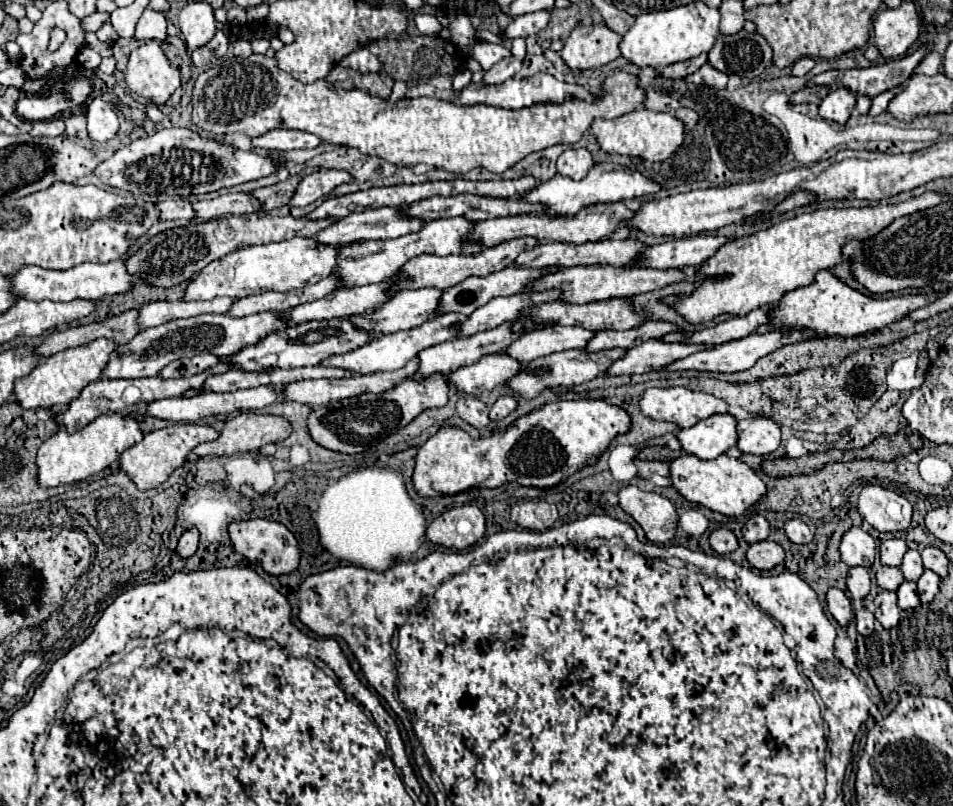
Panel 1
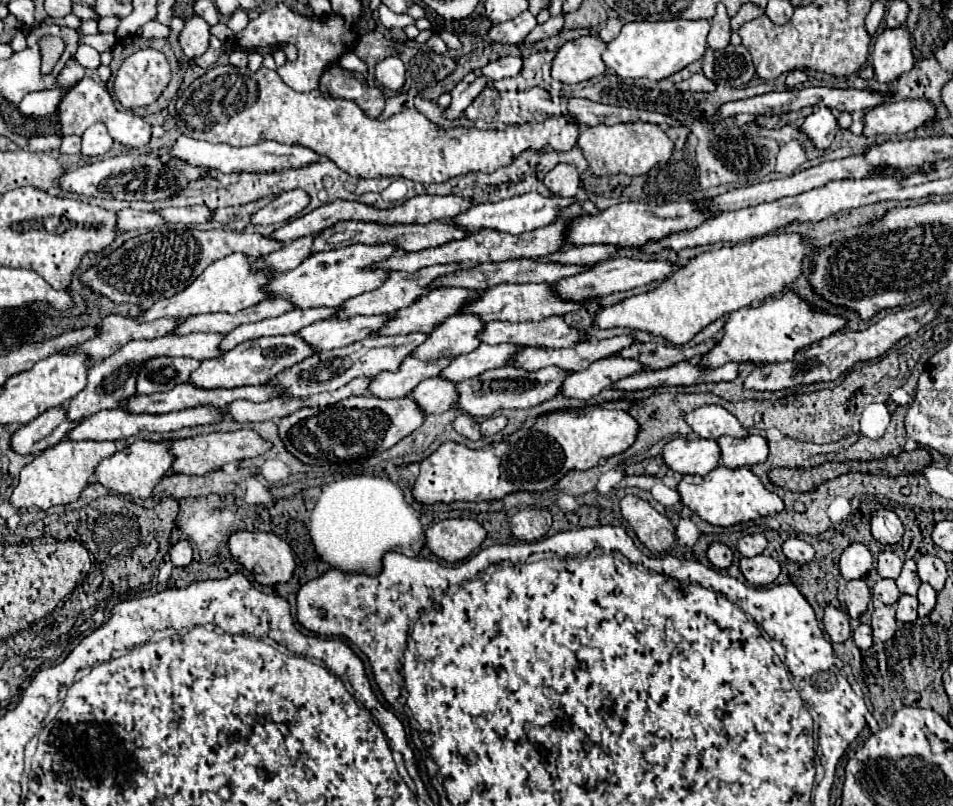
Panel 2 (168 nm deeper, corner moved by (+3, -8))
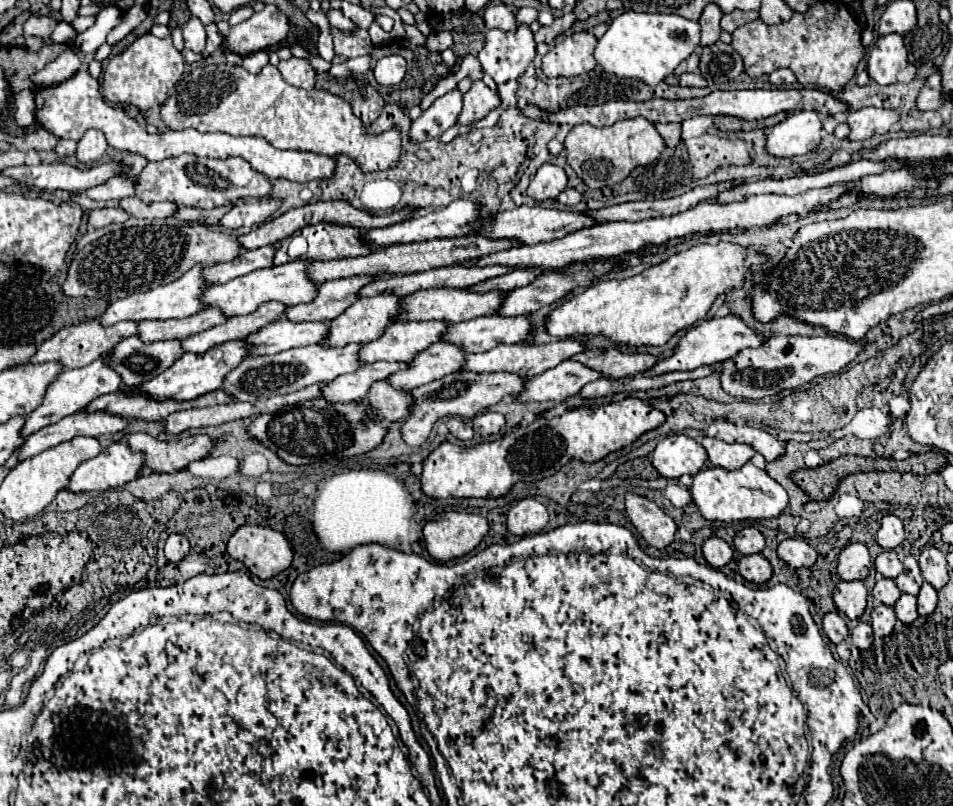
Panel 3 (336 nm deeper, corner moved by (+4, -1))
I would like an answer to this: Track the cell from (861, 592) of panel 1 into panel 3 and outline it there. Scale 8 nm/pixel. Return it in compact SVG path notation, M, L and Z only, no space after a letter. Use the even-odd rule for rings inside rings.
M840 581L834 589L834 605L848 619L858 619L866 609L866 587L862 581Z

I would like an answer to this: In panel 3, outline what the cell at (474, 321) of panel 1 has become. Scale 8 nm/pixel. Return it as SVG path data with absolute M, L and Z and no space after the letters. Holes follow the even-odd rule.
M422 321L422 323L392 323L384 329L384 333L364 343L358 351L358 359L362 363L376 361L402 361L408 363L414 359L422 347L430 347L430 343L440 341L440 335L446 331L448 323L442 321Z

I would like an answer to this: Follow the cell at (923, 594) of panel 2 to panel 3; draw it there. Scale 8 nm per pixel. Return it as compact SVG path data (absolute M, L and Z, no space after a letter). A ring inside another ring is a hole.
M922 583L922 589L918 593L918 613L930 615L936 609L936 589L930 583Z

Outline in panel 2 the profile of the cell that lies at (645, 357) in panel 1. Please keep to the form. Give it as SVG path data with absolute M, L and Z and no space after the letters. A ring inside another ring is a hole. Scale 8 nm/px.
M619 356L603 358L599 362L593 362L587 370L571 372L567 376L567 382L563 382L561 394L569 398L589 400L597 396L603 388L609 388L617 380L637 374L641 370L643 370L643 364L633 358L619 358Z

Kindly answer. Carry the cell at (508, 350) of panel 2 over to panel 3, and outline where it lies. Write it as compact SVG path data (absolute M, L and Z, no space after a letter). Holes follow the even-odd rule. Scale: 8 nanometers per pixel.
M432 343L428 349L420 351L406 369L400 369L386 377L386 383L394 389L414 389L426 385L434 379L442 379L448 373L458 371L464 351L454 347L454 343Z

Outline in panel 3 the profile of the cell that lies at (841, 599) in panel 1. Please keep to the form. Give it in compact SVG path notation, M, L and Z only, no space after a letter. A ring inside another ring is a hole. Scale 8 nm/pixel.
M826 613L824 619L822 619L822 629L826 633L826 637L836 645L836 643L842 643L846 637L848 637L848 627L846 627L846 621L842 615L838 613Z

